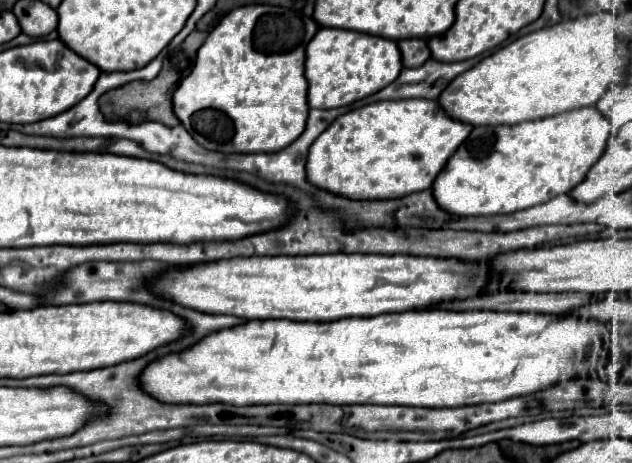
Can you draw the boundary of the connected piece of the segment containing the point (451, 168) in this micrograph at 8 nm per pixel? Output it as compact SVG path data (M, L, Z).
M580 107L564 111L556 117L524 121L516 125L484 125L474 127L470 137L448 159L446 167L436 177L432 189L442 209L456 215L498 215L528 209L548 199L572 191L588 173L588 169L604 155L612 123L596 107Z

